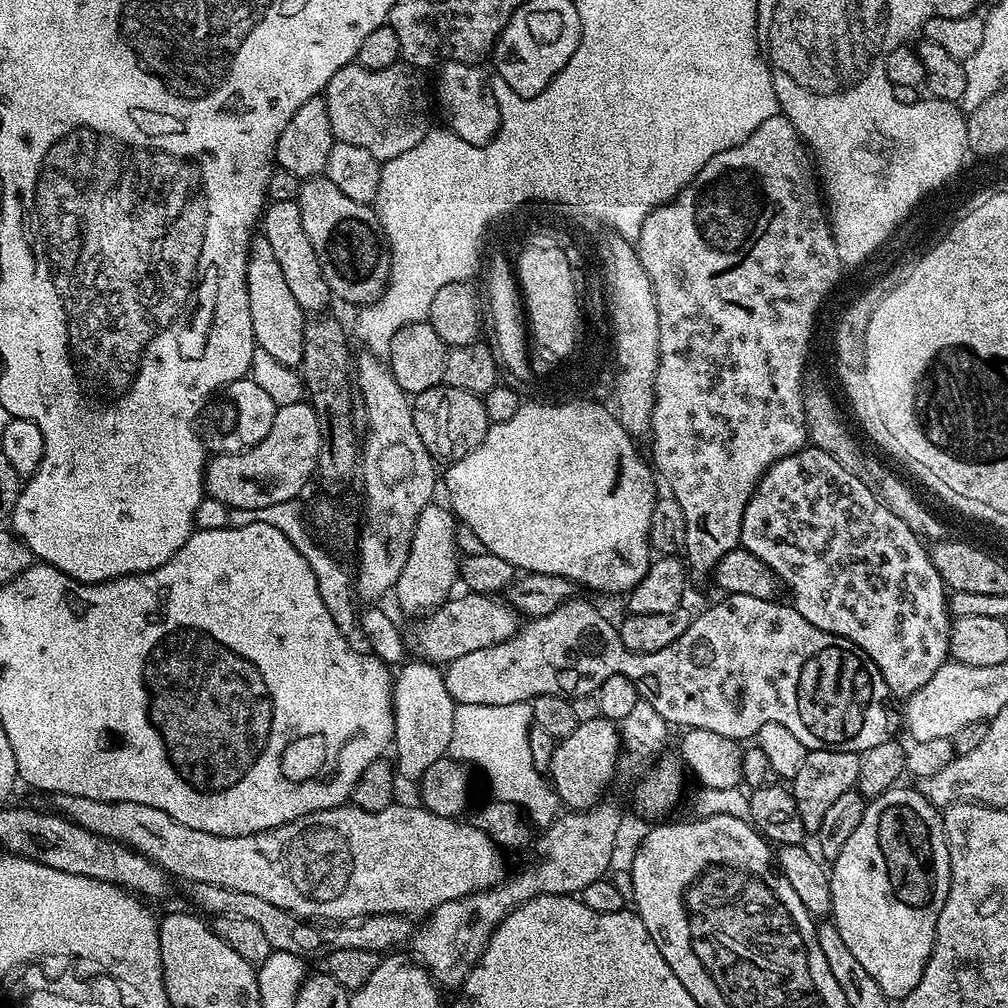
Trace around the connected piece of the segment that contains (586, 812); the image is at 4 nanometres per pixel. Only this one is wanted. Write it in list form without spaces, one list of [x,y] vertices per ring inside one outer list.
[[[611,798],[593,808],[568,810],[556,817],[539,833],[534,849],[540,857],[536,864],[528,864],[521,872],[507,877],[486,892],[472,892],[442,906],[433,908],[424,924],[410,937],[415,959],[424,965],[428,975],[441,989],[456,990],[463,985],[470,970],[482,958],[494,930],[509,912],[535,896],[570,896],[579,894],[590,882],[609,875],[616,839],[620,836],[620,808]]]

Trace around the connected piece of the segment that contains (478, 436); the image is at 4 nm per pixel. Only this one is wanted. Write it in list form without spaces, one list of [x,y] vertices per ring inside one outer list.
[[[442,383],[430,390],[422,390],[422,394],[411,397],[411,402],[418,438],[422,438],[422,446],[426,446],[432,459],[437,462],[460,460],[475,450],[482,438],[486,438],[490,427],[486,406],[483,399],[470,390],[458,390]]]

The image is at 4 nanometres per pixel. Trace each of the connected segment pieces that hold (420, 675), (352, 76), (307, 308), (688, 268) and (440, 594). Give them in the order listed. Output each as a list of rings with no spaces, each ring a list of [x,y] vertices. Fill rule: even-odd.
[[[419,658],[413,661],[413,664],[405,663],[395,673],[392,685],[392,713],[396,731],[394,767],[403,779],[405,776],[408,780],[419,781],[434,762],[445,759],[450,738],[454,734],[457,703],[450,698],[443,671],[437,665]]]
[[[355,62],[342,66],[342,70],[338,70],[334,78],[330,78],[322,93],[326,110],[330,114],[330,130],[333,137],[341,144],[362,146],[370,150],[370,154],[374,154],[374,158],[381,162],[398,158],[406,154],[406,150],[418,146],[418,142],[422,142],[422,138],[426,138],[426,134],[433,127],[430,88],[429,85],[428,88],[424,85],[424,80],[420,76],[423,76],[421,69],[403,62],[386,66],[386,70],[366,70]]]
[[[274,200],[265,207],[262,234],[274,249],[274,258],[278,258],[278,266],[282,269],[282,275],[301,310],[305,314],[323,313],[327,309],[324,307],[330,302],[333,303],[334,297],[330,286],[326,286],[322,266],[318,266],[318,254],[314,254],[314,246],[310,246],[310,237],[302,227],[302,210],[298,210],[295,200]]]
[[[777,114],[766,118],[762,122],[762,126],[758,126],[758,130],[754,130],[754,134],[750,134],[750,138],[746,138],[746,142],[742,142],[730,150],[722,150],[722,154],[714,154],[714,158],[710,158],[710,162],[706,162],[706,166],[702,166],[702,170],[698,170],[696,177],[688,183],[673,200],[669,200],[668,203],[661,206],[661,208],[652,209],[638,237],[638,251],[640,253],[642,266],[646,270],[648,277],[652,279],[654,294],[656,295],[656,305],[658,306],[658,314],[660,315],[660,365],[656,371],[656,401],[654,402],[654,410],[652,411],[652,430],[650,433],[650,441],[652,440],[652,456],[650,452],[650,460],[658,469],[662,480],[662,475],[664,475],[665,482],[672,487],[669,488],[671,496],[678,498],[678,502],[682,506],[682,512],[686,514],[686,542],[684,543],[683,555],[686,557],[687,567],[691,569],[691,571],[693,568],[700,576],[706,575],[707,572],[709,575],[715,573],[718,562],[726,554],[730,554],[730,550],[741,547],[742,514],[754,494],[756,485],[760,483],[760,479],[764,477],[765,472],[768,471],[768,467],[775,464],[777,460],[781,460],[790,454],[800,451],[801,448],[809,443],[804,367],[808,364],[808,347],[812,344],[812,327],[816,324],[816,311],[823,306],[824,299],[831,294],[832,287],[839,282],[842,265],[838,258],[838,246],[832,237],[832,226],[828,222],[828,213],[825,205],[822,203],[822,192],[818,187],[818,176],[814,171],[813,161],[806,155],[806,145],[804,141],[801,140],[798,130],[794,130],[792,123],[790,123],[783,114]]]
[[[443,503],[441,504],[427,504],[422,514],[418,514],[418,522],[412,531],[406,566],[402,566],[402,574],[394,589],[394,597],[396,596],[404,612],[431,613],[432,609],[439,608],[449,599],[451,592],[448,591],[458,584],[458,521],[455,515]]]

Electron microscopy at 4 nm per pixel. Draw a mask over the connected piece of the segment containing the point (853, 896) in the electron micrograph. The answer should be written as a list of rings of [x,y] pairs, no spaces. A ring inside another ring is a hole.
[[[893,786],[881,796],[867,801],[862,822],[858,822],[858,830],[850,834],[846,846],[842,846],[842,854],[838,854],[836,860],[831,861],[830,894],[832,895],[832,910],[830,913],[831,923],[835,924],[838,934],[842,934],[842,942],[846,942],[846,947],[852,951],[854,958],[864,969],[870,973],[870,978],[882,986],[882,994],[886,994],[893,1002],[903,1001],[905,996],[918,986],[922,974],[926,970],[926,962],[932,956],[932,947],[936,941],[936,927],[938,926],[938,914],[942,914],[942,906],[946,902],[946,894],[950,890],[950,854],[948,853],[948,843],[944,837],[944,821],[937,805],[932,804],[915,787],[900,788]]]

